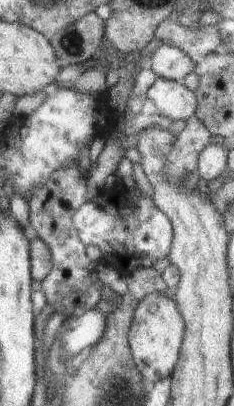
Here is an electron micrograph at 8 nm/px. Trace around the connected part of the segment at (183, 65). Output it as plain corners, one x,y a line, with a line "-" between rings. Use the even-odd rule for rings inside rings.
163,43
151,54
149,61
149,67
156,76
178,82
182,82
195,66
195,62
186,53

